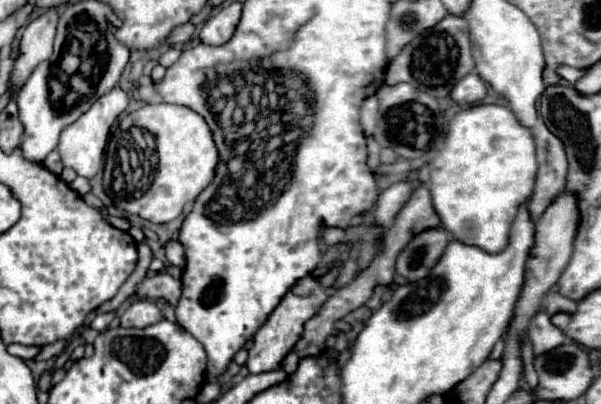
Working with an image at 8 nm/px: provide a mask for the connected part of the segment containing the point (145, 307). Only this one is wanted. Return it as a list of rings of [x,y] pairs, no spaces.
[[[148,300],[130,304],[126,312],[120,316],[120,324],[126,328],[142,328],[142,326],[150,326],[160,320],[162,320],[162,312],[158,310],[154,302],[148,302]]]

